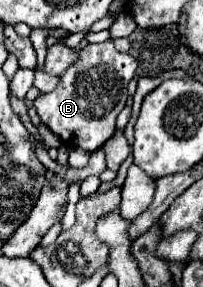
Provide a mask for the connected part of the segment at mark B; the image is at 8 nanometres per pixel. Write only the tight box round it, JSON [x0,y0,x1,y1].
[34,40,138,152]

